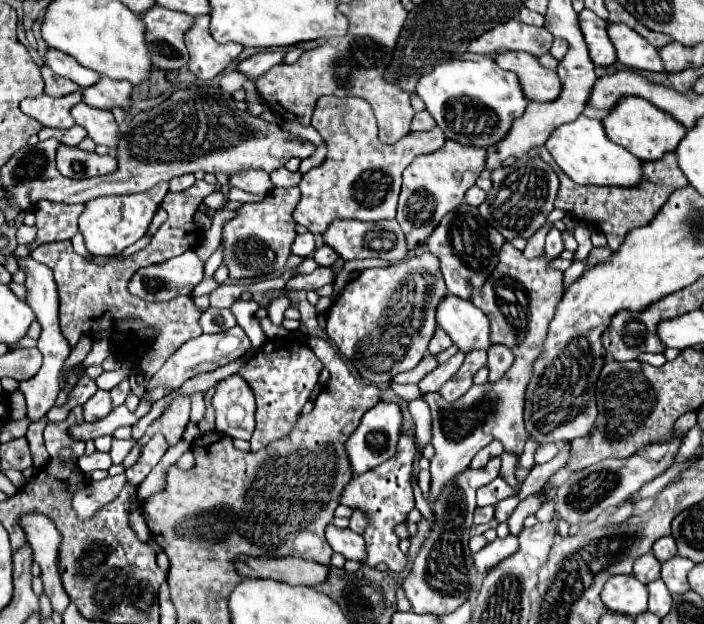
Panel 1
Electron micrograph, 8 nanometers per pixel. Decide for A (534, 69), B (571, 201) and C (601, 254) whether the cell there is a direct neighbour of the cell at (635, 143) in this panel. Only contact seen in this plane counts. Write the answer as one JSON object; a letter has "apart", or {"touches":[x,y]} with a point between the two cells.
{"A":"apart","B":{"touches":[658,158]},"C":"apart"}

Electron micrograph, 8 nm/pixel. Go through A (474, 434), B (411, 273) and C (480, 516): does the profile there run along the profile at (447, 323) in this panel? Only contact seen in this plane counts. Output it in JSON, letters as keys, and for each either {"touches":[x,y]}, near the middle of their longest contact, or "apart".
{"A":{"touches":[486,316]},"B":{"touches":[436,307]},"C":"apart"}

